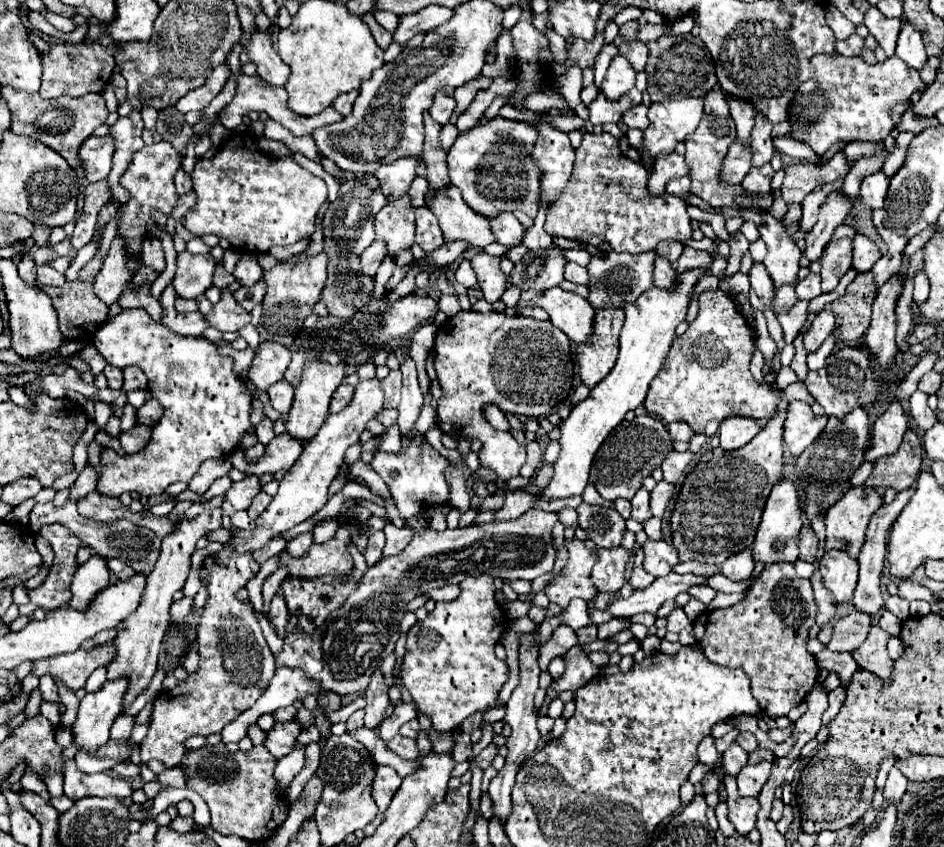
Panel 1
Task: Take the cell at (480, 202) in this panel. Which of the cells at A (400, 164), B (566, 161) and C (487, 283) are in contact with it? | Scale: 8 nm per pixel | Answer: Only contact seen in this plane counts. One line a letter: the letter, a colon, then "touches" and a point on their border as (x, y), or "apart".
A: apart
B: touches (537, 162)
C: apart

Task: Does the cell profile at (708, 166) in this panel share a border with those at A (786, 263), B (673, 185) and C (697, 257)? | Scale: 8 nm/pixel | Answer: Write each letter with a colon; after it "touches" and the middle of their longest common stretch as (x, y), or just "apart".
A: touches (715, 207)
B: touches (690, 183)
C: apart

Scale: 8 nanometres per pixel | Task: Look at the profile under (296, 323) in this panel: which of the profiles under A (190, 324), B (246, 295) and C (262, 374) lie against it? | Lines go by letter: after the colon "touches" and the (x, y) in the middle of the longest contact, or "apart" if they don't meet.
A: apart
B: touches (265, 288)
C: touches (275, 342)

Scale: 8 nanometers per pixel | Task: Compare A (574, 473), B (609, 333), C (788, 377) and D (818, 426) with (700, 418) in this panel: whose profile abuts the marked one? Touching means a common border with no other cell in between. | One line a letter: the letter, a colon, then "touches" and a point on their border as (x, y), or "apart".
A: touches (658, 370)
B: apart
C: touches (789, 385)
D: touches (801, 400)

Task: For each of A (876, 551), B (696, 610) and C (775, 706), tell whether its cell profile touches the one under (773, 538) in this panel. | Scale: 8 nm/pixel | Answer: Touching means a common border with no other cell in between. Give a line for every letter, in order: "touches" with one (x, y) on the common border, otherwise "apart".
A: apart
B: apart
C: touches (780, 561)

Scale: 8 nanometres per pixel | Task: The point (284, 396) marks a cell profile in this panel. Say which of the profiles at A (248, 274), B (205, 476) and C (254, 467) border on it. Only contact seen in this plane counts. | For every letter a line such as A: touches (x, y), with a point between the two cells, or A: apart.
A: apart
B: apart
C: apart

